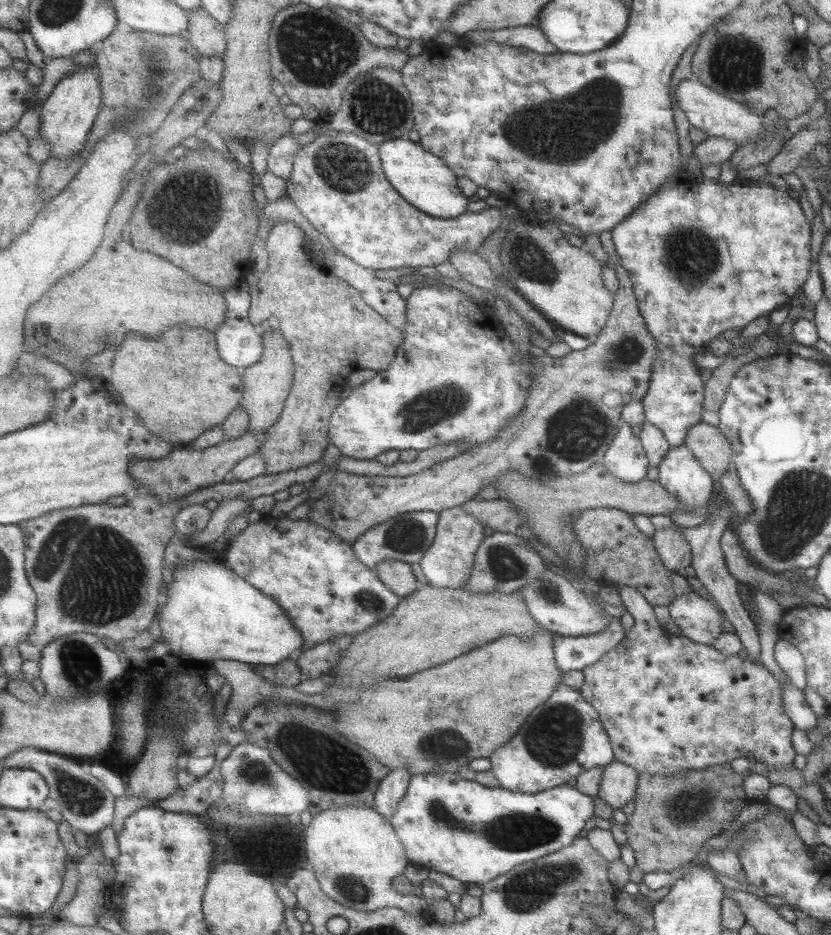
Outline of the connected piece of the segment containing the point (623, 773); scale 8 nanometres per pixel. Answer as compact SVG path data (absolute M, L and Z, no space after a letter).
M613 760L603 767L596 795L614 808L619 815L624 804L634 800L637 775L636 770L631 766Z

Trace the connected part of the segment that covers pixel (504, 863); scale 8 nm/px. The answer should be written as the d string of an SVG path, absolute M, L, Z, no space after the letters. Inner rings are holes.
M459 773L419 774L412 776L408 793L391 821L404 842L411 863L445 873L463 882L466 888L477 883L483 886L510 870L571 845L594 810L592 795L566 784L538 793L526 793L488 787L477 780L467 780Z

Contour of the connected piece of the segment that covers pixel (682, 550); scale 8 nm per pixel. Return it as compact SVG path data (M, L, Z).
M676 525L654 530L651 539L666 569L678 572L691 564L692 552L689 543Z

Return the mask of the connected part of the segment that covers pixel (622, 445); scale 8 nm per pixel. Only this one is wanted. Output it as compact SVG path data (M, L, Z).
M621 421L612 444L605 450L601 464L613 478L619 478L627 484L635 484L646 478L649 464L641 441L631 433L630 427Z

